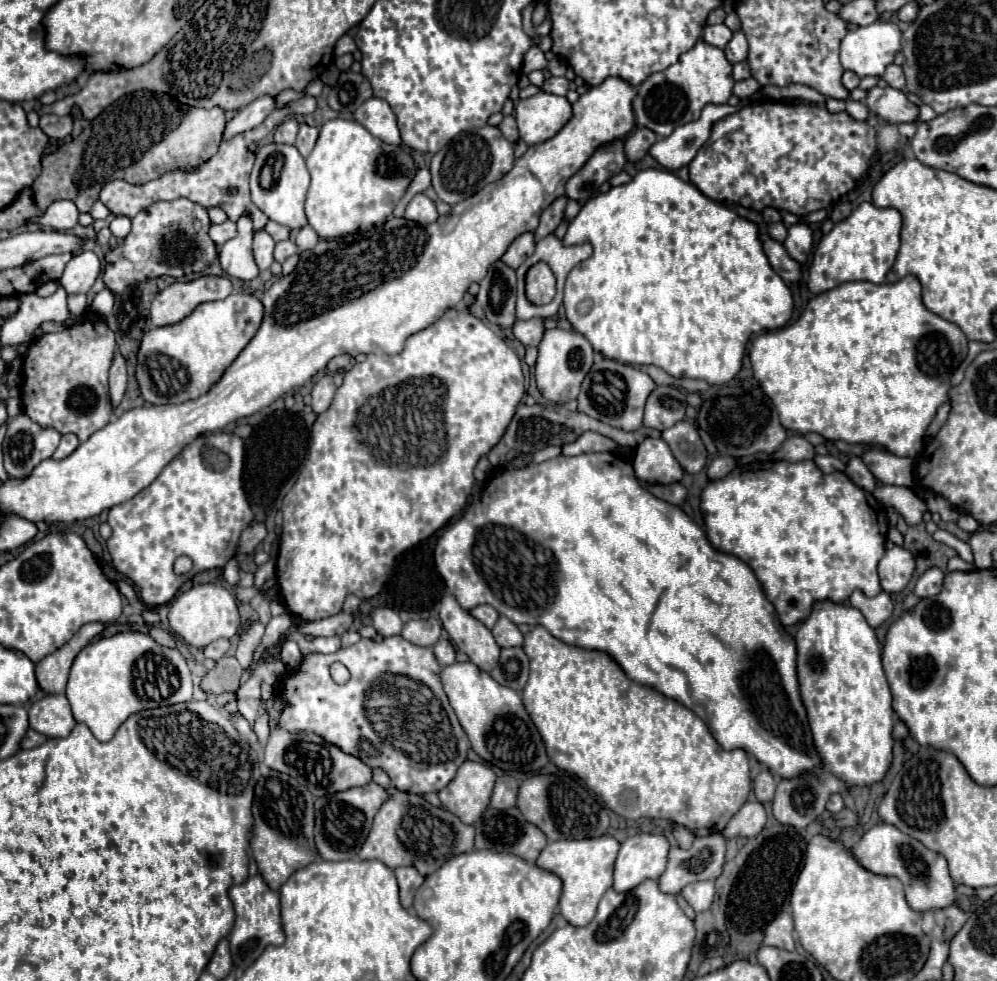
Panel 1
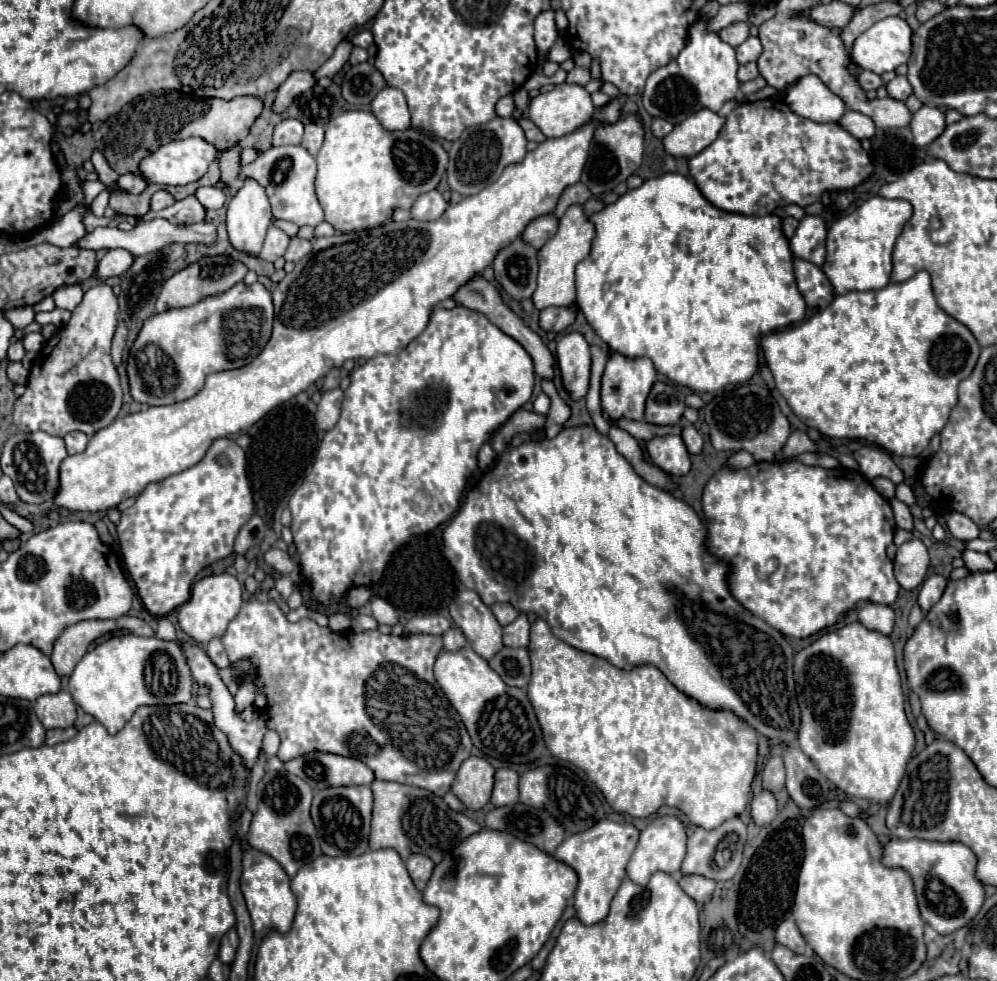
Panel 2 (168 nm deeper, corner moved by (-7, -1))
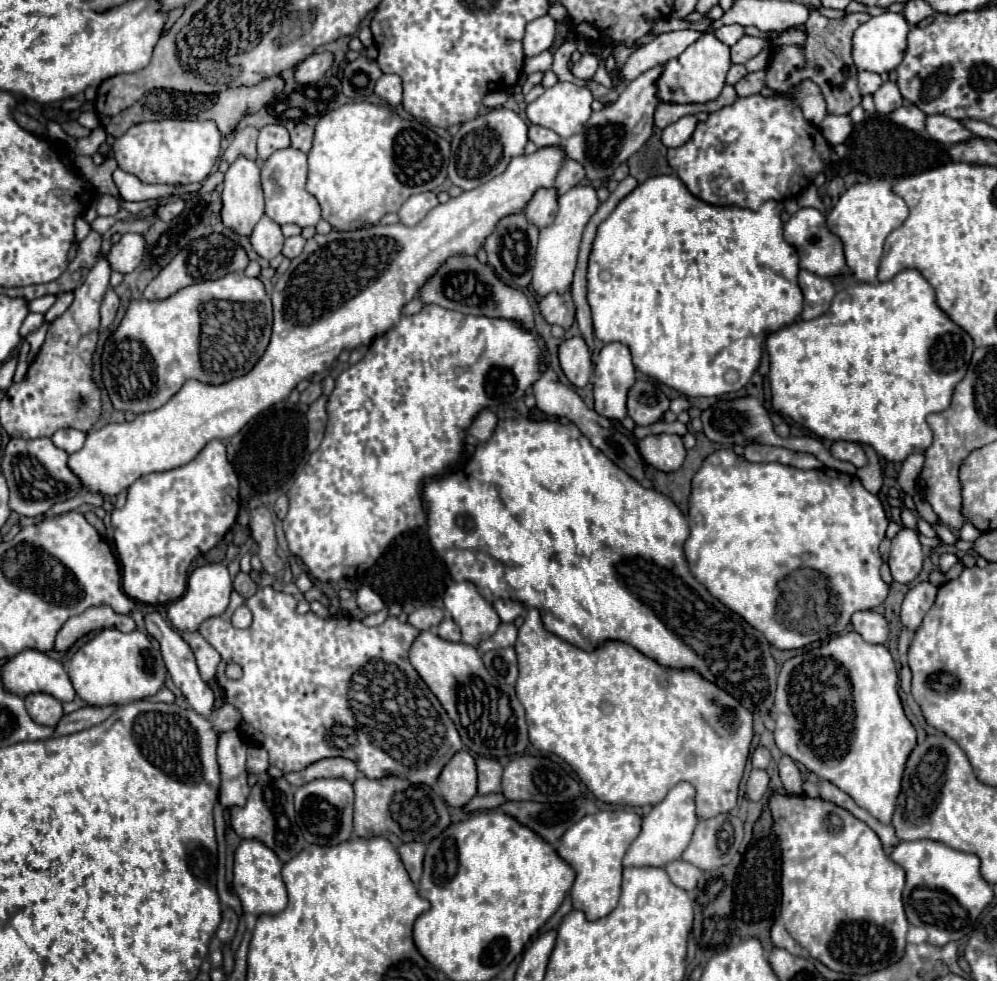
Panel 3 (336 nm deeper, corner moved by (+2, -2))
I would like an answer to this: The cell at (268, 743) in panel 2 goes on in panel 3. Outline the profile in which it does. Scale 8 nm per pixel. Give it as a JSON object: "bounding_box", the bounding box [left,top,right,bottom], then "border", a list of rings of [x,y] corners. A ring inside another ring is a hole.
{"bounding_box":[247,744,269,772],"border":[[[251,744],[247,750],[247,770],[249,772],[265,772],[269,768],[269,756],[263,746]]]}

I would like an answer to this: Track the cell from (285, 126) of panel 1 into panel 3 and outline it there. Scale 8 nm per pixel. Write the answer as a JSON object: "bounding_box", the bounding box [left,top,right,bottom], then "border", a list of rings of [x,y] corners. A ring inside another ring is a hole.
{"bounding_box":[257,124,289,162],"border":[[[269,124],[265,128],[261,128],[259,132],[259,140],[257,140],[257,152],[259,152],[259,162],[263,162],[263,158],[267,158],[269,154],[273,154],[279,148],[287,148],[289,146],[289,132],[285,126],[281,124]]]}

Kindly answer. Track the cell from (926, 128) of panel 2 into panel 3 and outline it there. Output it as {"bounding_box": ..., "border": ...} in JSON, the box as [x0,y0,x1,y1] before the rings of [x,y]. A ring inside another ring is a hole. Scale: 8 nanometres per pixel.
{"bounding_box":[925,114,975,144],"border":[[[929,114],[925,118],[925,130],[927,134],[939,142],[939,144],[955,144],[955,142],[963,142],[967,138],[973,138],[975,134],[971,134],[969,130],[965,130],[959,120],[941,116],[941,114]]]}

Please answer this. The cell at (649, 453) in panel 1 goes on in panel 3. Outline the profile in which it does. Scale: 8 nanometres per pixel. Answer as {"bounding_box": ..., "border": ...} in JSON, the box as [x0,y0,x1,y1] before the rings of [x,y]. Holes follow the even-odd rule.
{"bounding_box":[639,434,685,472],"border":[[[657,434],[647,436],[639,442],[639,452],[647,464],[661,472],[679,470],[685,460],[685,448],[679,436]]]}

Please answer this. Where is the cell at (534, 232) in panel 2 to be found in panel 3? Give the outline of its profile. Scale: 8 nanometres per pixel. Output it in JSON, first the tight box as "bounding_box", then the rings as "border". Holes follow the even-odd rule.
{"bounding_box":[525,188,557,230],"border":[[[555,188],[551,190],[537,190],[537,194],[531,198],[531,202],[525,208],[527,220],[537,226],[539,230],[551,226],[557,214],[557,194]]]}

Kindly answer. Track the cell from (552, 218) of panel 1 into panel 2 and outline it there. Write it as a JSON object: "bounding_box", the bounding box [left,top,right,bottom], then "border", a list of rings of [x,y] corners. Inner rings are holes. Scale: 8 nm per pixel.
{"bounding_box":[554,181,592,219],"border":[[[578,181],[576,185],[568,185],[568,189],[564,189],[564,193],[560,195],[560,201],[556,205],[554,215],[560,219],[570,205],[574,205],[574,203],[586,203],[590,197],[592,197],[592,193],[590,193],[590,189],[582,181]]]}

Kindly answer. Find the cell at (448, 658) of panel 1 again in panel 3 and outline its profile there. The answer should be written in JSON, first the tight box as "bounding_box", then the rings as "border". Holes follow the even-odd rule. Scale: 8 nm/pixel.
{"bounding_box":[437,618,461,642],"border":[[[445,618],[439,626],[437,626],[437,636],[443,638],[443,640],[449,640],[449,642],[459,642],[461,640],[461,632],[457,628],[457,624],[451,620],[451,618]]]}

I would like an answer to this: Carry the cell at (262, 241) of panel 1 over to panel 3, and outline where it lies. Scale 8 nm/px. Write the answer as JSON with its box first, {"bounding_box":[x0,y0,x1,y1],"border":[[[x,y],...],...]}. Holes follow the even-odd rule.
{"bounding_box":[249,216,285,260],"border":[[[263,216],[257,222],[249,240],[251,240],[253,250],[265,260],[271,260],[277,254],[281,254],[281,248],[285,242],[285,238],[281,234],[281,226],[277,222],[271,222],[267,216]]]}

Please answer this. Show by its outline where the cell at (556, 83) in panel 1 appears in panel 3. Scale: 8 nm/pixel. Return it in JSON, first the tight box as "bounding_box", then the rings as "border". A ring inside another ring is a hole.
{"bounding_box":[571,54,599,80],"border":[[[585,54],[581,56],[581,60],[577,64],[573,64],[571,68],[571,74],[575,78],[583,78],[583,80],[591,80],[595,76],[599,68],[599,62],[597,62],[597,56],[595,54]]]}

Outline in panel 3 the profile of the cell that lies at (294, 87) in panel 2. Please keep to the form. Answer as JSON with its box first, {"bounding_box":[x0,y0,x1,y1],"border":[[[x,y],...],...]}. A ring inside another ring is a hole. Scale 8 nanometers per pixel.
{"bounding_box":[293,52,333,84],"border":[[[329,52],[313,54],[311,58],[307,58],[295,68],[293,78],[297,84],[317,84],[323,78],[323,74],[331,68],[331,62],[333,62],[333,56]]]}

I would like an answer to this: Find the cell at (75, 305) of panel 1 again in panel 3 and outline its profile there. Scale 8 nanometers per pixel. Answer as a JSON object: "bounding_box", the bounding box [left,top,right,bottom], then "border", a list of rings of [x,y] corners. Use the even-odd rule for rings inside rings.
{"bounding_box":[21,312,45,338],"border":[[[29,312],[27,314],[27,318],[23,320],[23,324],[21,324],[21,338],[25,338],[27,334],[31,334],[31,332],[35,332],[41,324],[45,322],[45,318],[43,318],[43,314],[35,314],[35,312]]]}

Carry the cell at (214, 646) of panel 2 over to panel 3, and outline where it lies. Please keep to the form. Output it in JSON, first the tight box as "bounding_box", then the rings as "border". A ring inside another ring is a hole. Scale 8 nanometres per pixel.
{"bounding_box":[183,634,219,680],"border":[[[183,634],[183,638],[187,638],[191,650],[195,652],[195,658],[199,662],[199,670],[203,670],[203,678],[213,680],[215,672],[217,672],[217,664],[219,664],[219,652],[199,634]]]}

